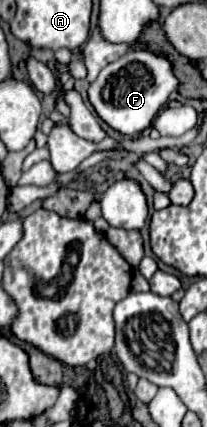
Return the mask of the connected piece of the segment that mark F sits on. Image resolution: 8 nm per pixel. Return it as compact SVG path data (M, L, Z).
M129 50L117 62L107 64L95 82L89 86L89 102L97 116L123 136L137 136L149 124L151 118L167 104L169 94L177 90L179 80L165 56L157 56L149 50Z

